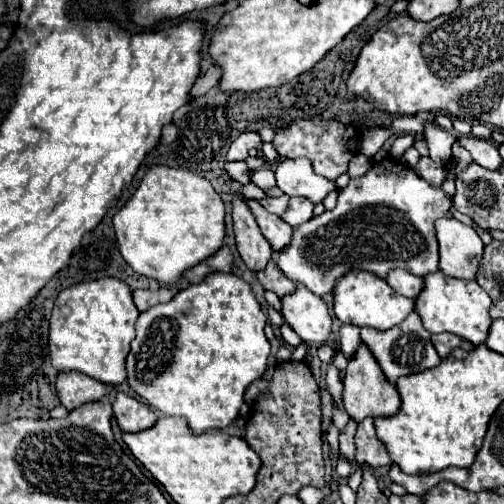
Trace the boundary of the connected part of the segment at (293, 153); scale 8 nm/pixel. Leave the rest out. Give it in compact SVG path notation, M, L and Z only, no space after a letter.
M321 115L313 119L295 119L287 127L275 133L273 147L279 153L279 157L295 159L295 157L307 157L315 169L315 173L335 181L339 175L347 173L347 165L351 157L357 153L357 129L353 125L343 125L335 119L323 119Z

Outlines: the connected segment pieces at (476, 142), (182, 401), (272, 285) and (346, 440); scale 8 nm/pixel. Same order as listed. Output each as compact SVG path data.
M459 137L457 141L459 141L459 145L465 145L467 151L471 153L473 161L485 169L497 169L503 163L497 147L491 141L477 139L477 137Z
M211 273L211 277L203 279L201 283L189 285L189 287L185 287L183 291L179 291L167 305L165 305L165 303L163 303L163 305L155 305L155 307L151 307L149 311L145 311L145 313L139 315L139 319L137 319L137 337L133 339L131 351L129 351L129 355L127 355L127 381L129 381L131 389L133 389L143 401L147 401L147 403L153 405L155 409L159 409L163 415L185 417L187 423L189 423L189 427L191 427L195 433L203 433L205 429L225 429L225 427L231 425L233 419L239 415L239 407L243 405L245 387L247 387L251 381L259 379L259 377L263 375L263 371L265 371L267 357L269 357L269 353L271 353L271 345L269 345L269 341L267 341L267 337L265 337L265 333L263 333L265 323L267 323L267 317L263 315L263 311L261 311L257 299L255 299L251 287L249 287L243 279L239 279L239 277L235 277L235 275L229 275L229 273Z
M273 255L271 261L267 263L267 267L261 269L261 271L257 271L255 275L257 275L259 283L263 285L263 289L269 289L275 295L283 297L283 295L295 291L295 283L283 275L283 271L277 267L275 261L277 261L277 255Z
M349 419L349 423L345 425L345 429L339 435L339 453L349 461L355 459L355 443L353 443L355 429L357 429L357 421Z

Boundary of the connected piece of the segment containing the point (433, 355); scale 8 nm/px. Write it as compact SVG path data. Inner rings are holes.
M415 311L409 313L409 317L407 317L407 321L403 321L403 325L395 325L395 329L387 329L387 333L379 333L377 329L361 329L361 341L371 349L377 363L381 365L385 377L389 379L389 383L395 383L403 375L419 373L419 371L437 367L441 363L437 351L433 349L431 335L421 325L421 317Z

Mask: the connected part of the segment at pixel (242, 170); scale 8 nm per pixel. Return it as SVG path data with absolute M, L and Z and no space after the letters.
M239 161L239 163L225 163L225 171L229 173L231 179L239 181L241 185L249 183L249 169L247 169L247 165L243 161Z

